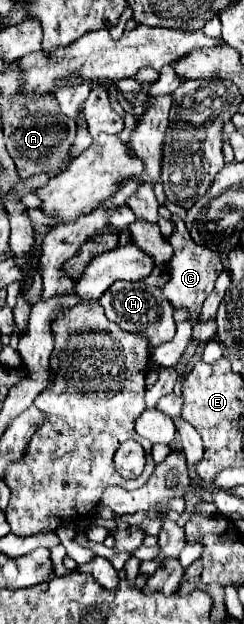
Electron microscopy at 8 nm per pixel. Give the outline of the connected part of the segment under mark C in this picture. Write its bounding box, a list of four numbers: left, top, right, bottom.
[161,215,223,325]

